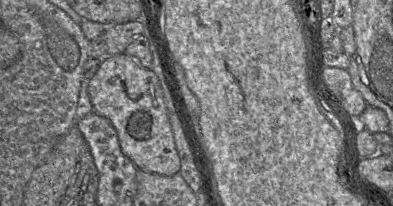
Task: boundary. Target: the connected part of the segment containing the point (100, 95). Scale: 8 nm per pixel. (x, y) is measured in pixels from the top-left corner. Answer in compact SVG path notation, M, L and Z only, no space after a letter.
M126 53L109 55L101 62L97 72L90 79L88 94L93 111L111 122L117 132L122 153L139 170L165 176L172 176L180 171L180 158L176 150L163 92L156 74L151 69L144 68Z

